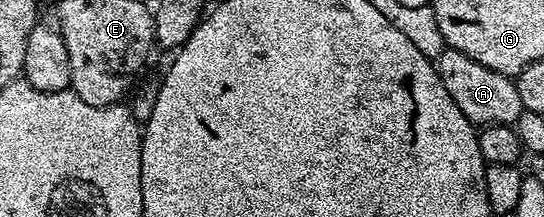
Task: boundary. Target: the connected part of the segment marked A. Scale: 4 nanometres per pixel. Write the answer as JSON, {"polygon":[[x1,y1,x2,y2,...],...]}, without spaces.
{"polygon":[[445,48,435,59,437,73,443,79,443,87,447,87,447,95,455,99,455,107,463,111,463,115,475,127,487,125,516,126,522,107,519,103,517,82,512,77,499,71,491,71,491,67,483,67,483,63,475,63,475,59,467,59,463,51]]}

